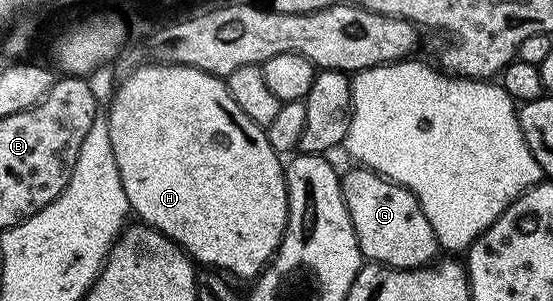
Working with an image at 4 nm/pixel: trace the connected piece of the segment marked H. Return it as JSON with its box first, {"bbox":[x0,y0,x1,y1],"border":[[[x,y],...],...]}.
{"bbox":[106,61,288,280],"border":[[[151,61],[127,72],[129,75],[120,83],[120,88],[112,95],[112,104],[108,107],[106,122],[110,129],[110,145],[114,145],[114,161],[118,161],[118,173],[122,177],[122,189],[126,189],[126,201],[131,214],[136,215],[145,227],[153,227],[160,231],[170,241],[187,253],[197,264],[208,269],[227,273],[233,280],[255,280],[263,273],[268,262],[276,256],[276,250],[284,236],[288,224],[288,184],[286,182],[286,167],[281,156],[276,154],[270,145],[265,128],[259,127],[242,108],[230,97],[227,82],[219,75],[211,75],[197,67],[187,67],[177,63],[153,63]]]}

